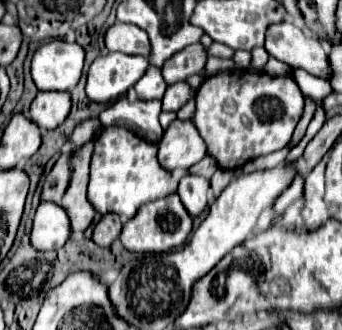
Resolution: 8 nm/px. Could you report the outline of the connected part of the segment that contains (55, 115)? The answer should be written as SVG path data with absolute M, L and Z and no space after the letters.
M38 92L28 116L42 128L60 126L70 114L70 92Z

